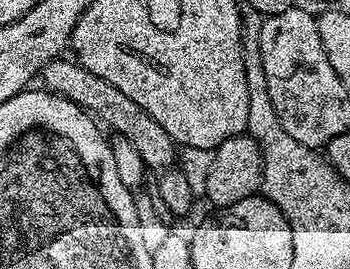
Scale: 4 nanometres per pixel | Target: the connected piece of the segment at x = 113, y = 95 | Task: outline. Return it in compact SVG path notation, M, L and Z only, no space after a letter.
M54 58L41 69L39 76L42 81L45 79L44 87L48 91L62 96L64 100L70 100L84 108L98 124L106 129L117 128L118 134L137 151L138 158L147 167L157 168L156 170L170 167L174 163L175 142L167 134L167 130L163 130L163 126L159 126L159 122L155 122L155 118L151 118L151 114L147 114L147 110L143 110L143 106L131 102L131 98L127 98L127 94L123 94L123 90L111 86L111 82L103 82L103 78L99 78L99 74L91 74L91 70L87 70L77 63L76 59L68 59Z

